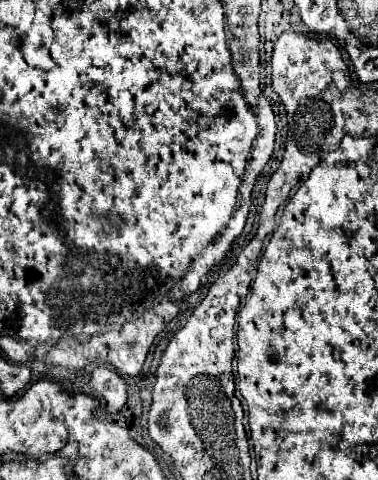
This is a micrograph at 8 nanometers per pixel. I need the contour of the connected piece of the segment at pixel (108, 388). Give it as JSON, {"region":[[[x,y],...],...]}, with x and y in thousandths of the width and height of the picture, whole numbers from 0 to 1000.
{"region":[[[254,765],[238,790],[249,815],[280,835],[280,856],[307,860],[333,840],[333,802],[328,790],[286,765]]]}

